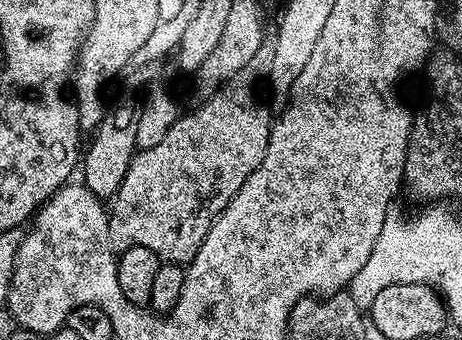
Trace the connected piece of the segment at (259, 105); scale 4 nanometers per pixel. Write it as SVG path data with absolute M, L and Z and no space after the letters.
M266 42L256 54L254 58L244 67L244 71L239 76L228 81L219 92L216 92L209 100L203 101L199 105L197 112L192 112L189 116L181 115L175 122L174 126L170 126L170 130L166 133L166 138L162 138L162 142L158 142L158 146L150 146L143 150L137 151L126 170L126 176L122 180L120 189L116 195L110 200L110 211L108 212L108 241L112 243L112 251L119 254L130 250L134 246L146 246L146 250L150 250L155 254L161 262L170 264L187 265L192 261L197 250L202 246L202 242L206 238L206 234L210 230L213 220L219 216L221 210L234 198L234 194L238 194L238 190L242 190L242 186L246 182L246 178L250 178L250 174L258 165L264 161L264 156L268 152L268 139L272 133L273 117L268 117L268 108L262 101L256 97L256 92L252 89L252 76L267 77L270 66L272 65L272 44Z

